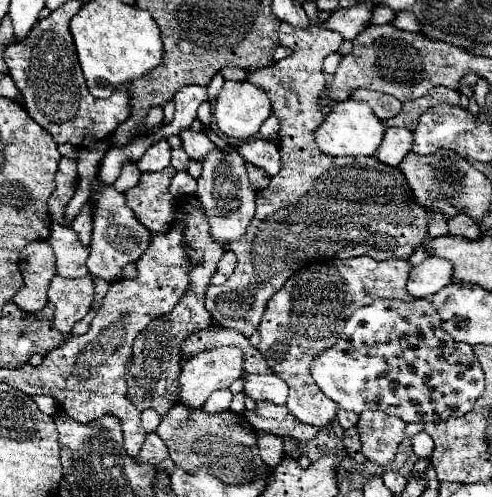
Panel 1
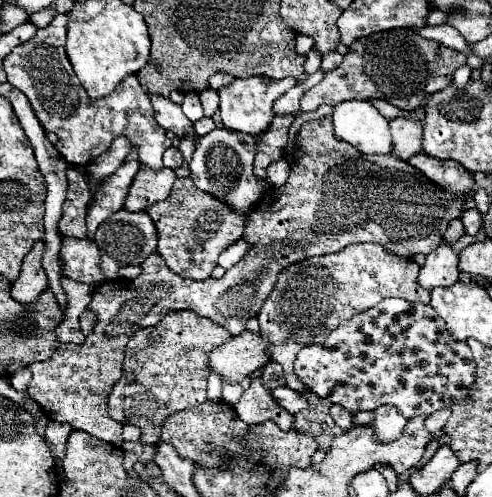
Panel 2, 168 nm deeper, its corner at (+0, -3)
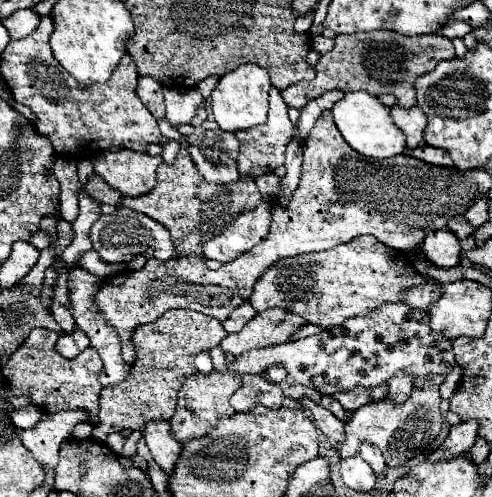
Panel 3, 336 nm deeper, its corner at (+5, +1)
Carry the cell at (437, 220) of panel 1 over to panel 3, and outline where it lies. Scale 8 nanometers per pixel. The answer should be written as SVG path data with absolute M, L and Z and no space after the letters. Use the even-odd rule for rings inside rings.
M454 216L454 218L448 222L448 228L454 230L454 234L456 234L460 240L464 240L464 238L468 238L468 236L474 234L472 224L470 224L464 216Z

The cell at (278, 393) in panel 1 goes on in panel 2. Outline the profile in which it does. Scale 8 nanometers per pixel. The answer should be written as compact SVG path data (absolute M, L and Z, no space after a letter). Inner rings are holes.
M279 386L279 388L271 390L271 396L275 398L275 402L277 402L281 408L285 408L285 410L291 412L291 414L297 414L297 412L301 412L301 410L307 408L305 396L299 394L299 392L295 392L295 390L291 390L289 386Z

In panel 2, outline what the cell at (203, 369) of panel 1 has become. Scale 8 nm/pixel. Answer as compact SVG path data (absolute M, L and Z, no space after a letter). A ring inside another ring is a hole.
M245 330L243 334L233 336L229 342L209 352L207 372L215 372L221 376L221 380L237 384L243 378L251 376L267 360L267 340L263 340L259 334L251 334Z

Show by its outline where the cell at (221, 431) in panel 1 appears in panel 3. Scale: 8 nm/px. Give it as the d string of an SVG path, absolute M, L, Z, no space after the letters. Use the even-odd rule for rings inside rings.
M194 372L180 388L178 406L170 420L172 434L176 436L176 440L184 442L184 440L192 440L196 436L204 436L216 426L216 420L220 416L232 416L234 408L230 406L228 400L240 386L242 386L242 376L232 376L228 372L208 372L208 374Z

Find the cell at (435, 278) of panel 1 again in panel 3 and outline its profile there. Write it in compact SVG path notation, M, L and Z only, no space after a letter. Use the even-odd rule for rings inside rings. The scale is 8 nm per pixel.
M450 228L430 232L422 242L422 252L438 268L452 268L460 264L460 242Z

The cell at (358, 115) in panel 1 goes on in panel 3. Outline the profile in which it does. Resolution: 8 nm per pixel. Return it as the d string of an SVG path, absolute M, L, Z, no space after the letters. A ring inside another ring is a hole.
M348 92L336 106L332 108L334 122L342 134L342 138L350 144L352 150L356 150L362 156L368 158L392 158L398 154L404 154L406 146L406 136L396 128L390 108L384 106L376 96L368 92Z

